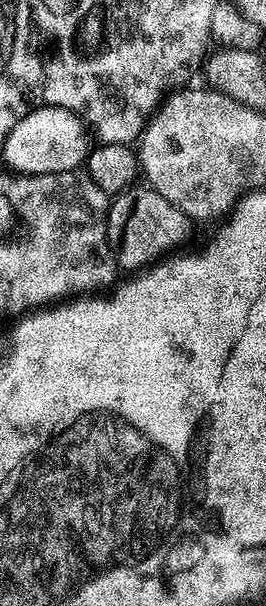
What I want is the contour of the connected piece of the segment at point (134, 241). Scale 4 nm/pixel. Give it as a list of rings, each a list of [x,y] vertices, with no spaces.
[[[134,185],[118,194],[109,205],[109,248],[117,256],[117,265],[122,272],[137,273],[158,262],[162,257],[176,252],[189,239],[191,220],[171,201],[167,201],[159,192],[148,185]]]

